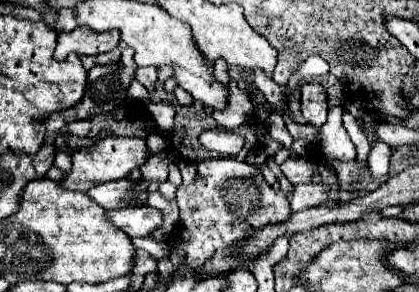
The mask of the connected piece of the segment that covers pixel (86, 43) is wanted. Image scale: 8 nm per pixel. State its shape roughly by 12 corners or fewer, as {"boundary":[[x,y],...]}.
{"boundary":[[88,27],[59,33],[55,59],[69,53],[99,55],[115,49],[117,30]]}

